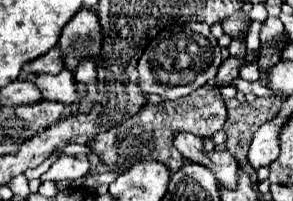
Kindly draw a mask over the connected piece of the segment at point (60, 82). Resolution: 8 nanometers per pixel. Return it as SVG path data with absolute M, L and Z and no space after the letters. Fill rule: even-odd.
M64 69L60 75L26 75L22 73L20 79L28 79L28 81L36 81L38 89L44 93L44 99L48 101L60 101L60 103L74 103L76 101L76 79L74 75Z

